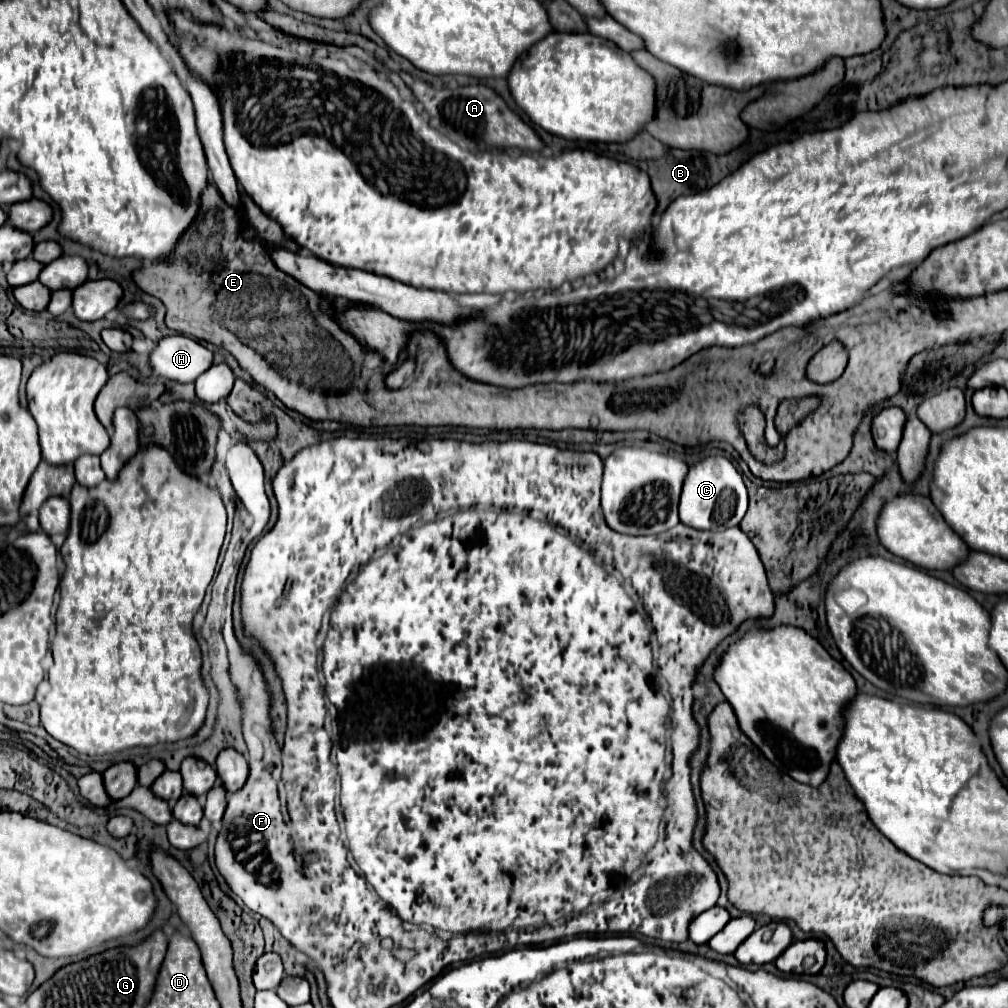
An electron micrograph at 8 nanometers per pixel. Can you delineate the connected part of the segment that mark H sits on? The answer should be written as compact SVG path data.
M167 336L159 340L151 352L151 366L157 376L175 382L195 382L209 366L213 366L213 352L193 338Z

